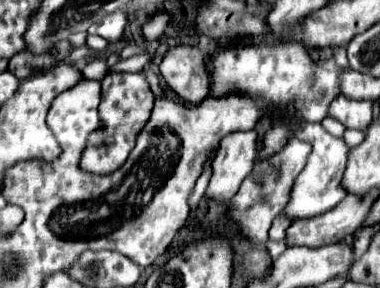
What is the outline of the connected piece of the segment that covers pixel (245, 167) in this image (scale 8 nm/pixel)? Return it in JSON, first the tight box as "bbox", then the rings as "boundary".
{"bbox":[205,130,255,202],"boundary":[[[255,130],[235,132],[223,138],[211,162],[211,180],[205,190],[207,200],[229,202],[255,164]]]}

